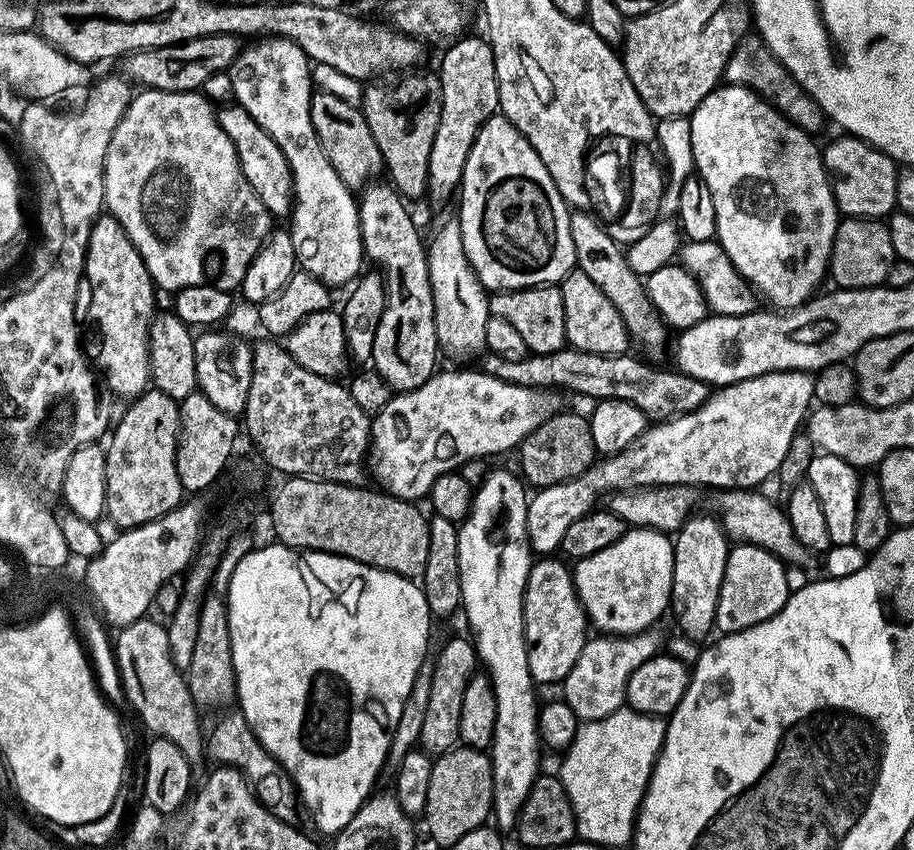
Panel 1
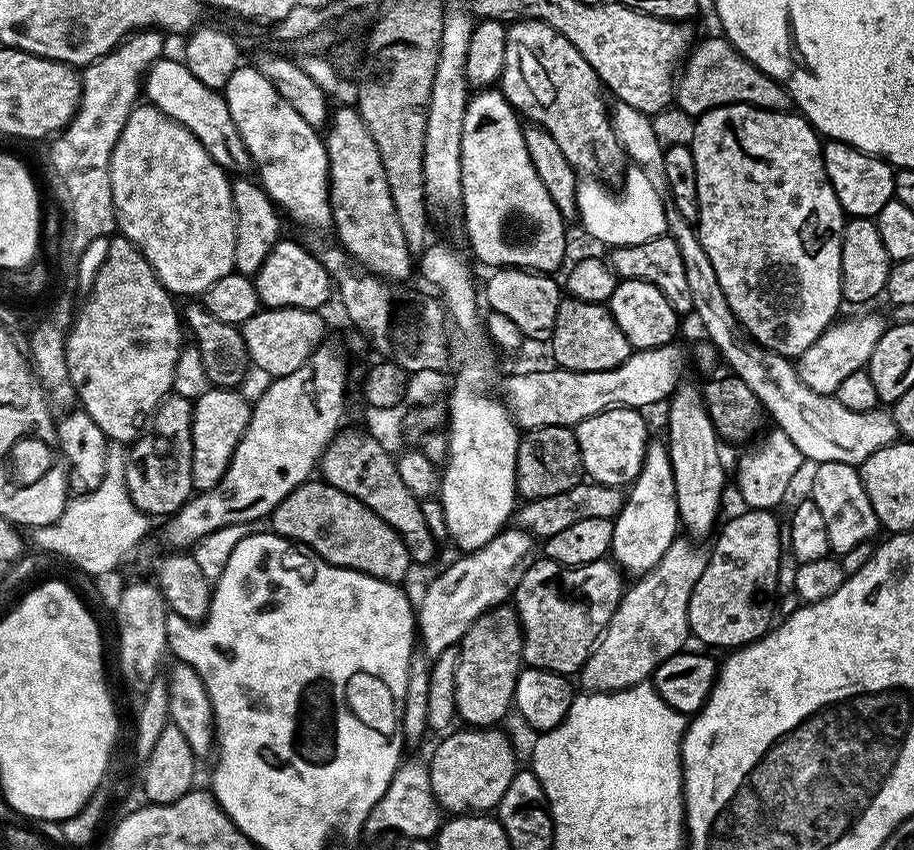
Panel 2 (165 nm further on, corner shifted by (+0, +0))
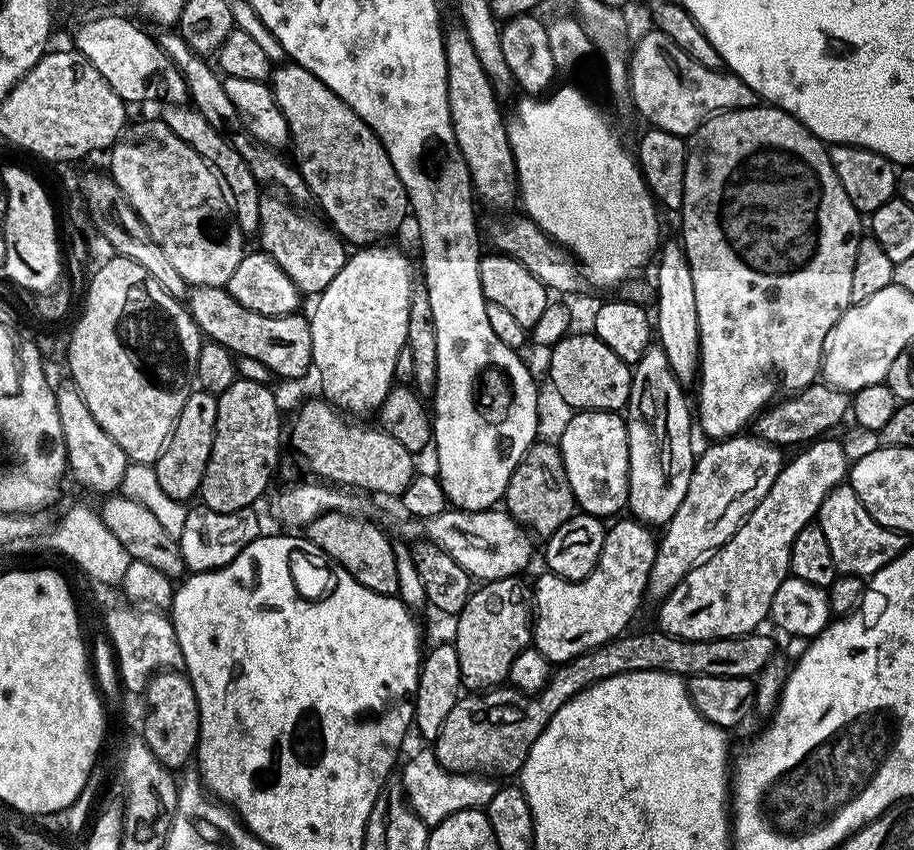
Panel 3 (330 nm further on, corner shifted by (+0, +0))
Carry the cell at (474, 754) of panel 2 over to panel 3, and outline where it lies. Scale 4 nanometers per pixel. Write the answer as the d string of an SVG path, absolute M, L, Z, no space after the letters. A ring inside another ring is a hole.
M659 630L631 632L607 640L602 646L559 665L548 679L547 686L535 696L528 696L511 686L461 695L446 722L442 722L442 730L434 741L440 765L448 772L489 778L515 777L526 762L526 754L530 754L530 746L534 746L538 734L546 730L550 718L554 718L563 704L573 700L589 684L627 672L669 672L681 678L702 674L714 674L718 678L756 678L774 653L771 638L760 636L759 631L717 640L687 640Z

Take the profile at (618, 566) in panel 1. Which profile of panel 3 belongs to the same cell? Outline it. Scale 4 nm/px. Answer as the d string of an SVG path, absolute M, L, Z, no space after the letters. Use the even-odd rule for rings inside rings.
M650 346L642 354L642 358L632 368L632 389L630 390L630 398L626 409L626 423L628 425L628 503L627 511L641 524L649 526L663 526L670 522L670 518L674 518L674 510L678 510L678 506L682 506L682 498L686 498L686 490L690 486L690 474L694 463L694 451L692 452L692 428L694 432L694 416L690 411L690 400L684 397L685 389L678 382L678 378L674 374L674 370L670 366L670 358L666 358L666 354L659 346Z

